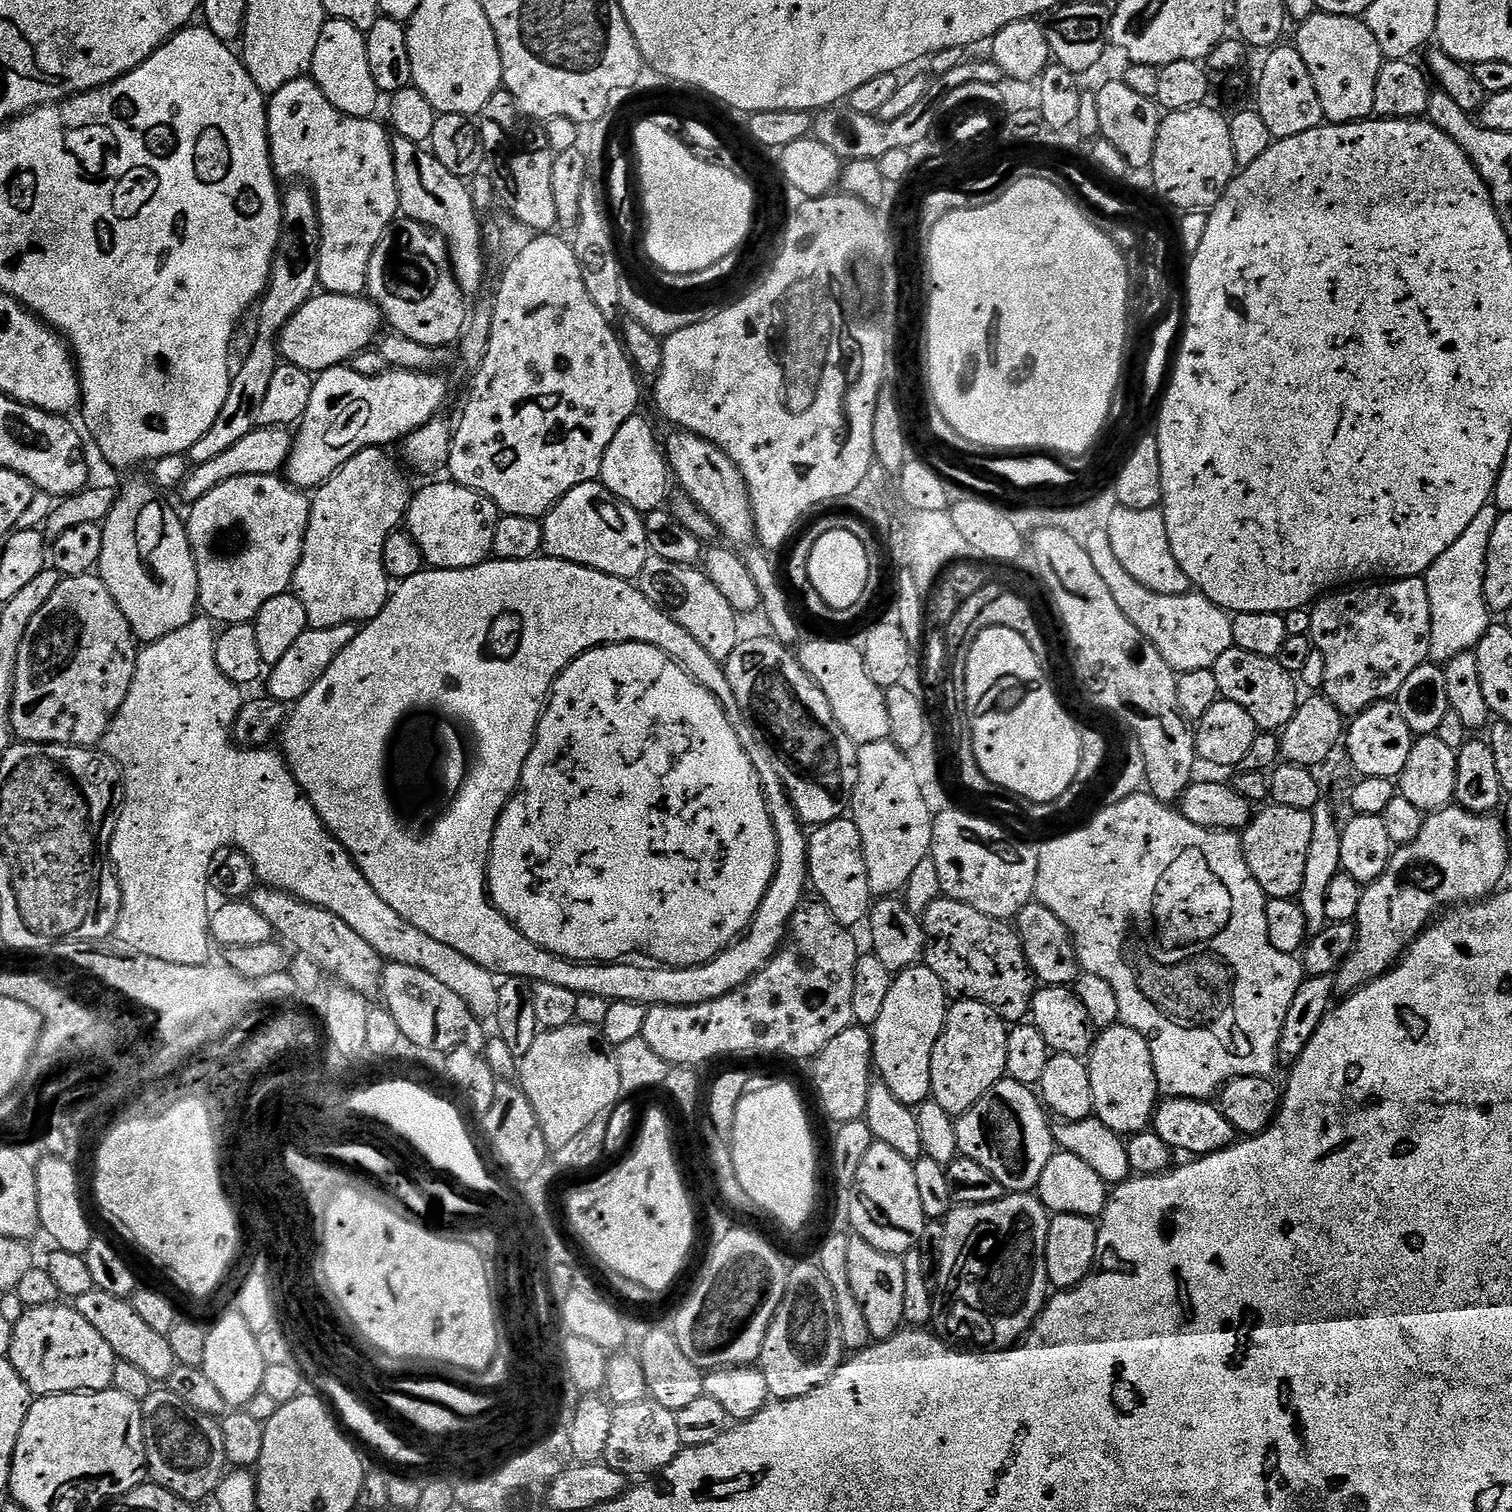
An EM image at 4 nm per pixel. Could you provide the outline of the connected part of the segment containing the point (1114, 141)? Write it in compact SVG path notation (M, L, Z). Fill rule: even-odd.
M1120 78L1106 81L1101 88L1095 89L1095 93L1098 102L1100 136L1121 152L1122 158L1126 158L1129 169L1147 169L1152 162L1154 142L1162 119L1161 109L1155 99L1142 97L1137 91L1130 90Z

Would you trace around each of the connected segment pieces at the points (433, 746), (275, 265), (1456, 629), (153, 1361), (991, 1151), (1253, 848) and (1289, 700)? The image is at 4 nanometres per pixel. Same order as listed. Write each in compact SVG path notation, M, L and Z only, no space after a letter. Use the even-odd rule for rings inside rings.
M489 558L484 563L473 568L434 568L414 574L414 578L406 578L395 585L394 591L389 595L386 606L379 614L369 620L357 631L354 642L330 662L330 670L318 678L318 682L288 713L282 729L282 755L288 763L288 769L292 771L292 777L298 782L301 792L308 797L308 801L314 806L314 810L320 816L324 827L331 832L337 842L350 854L350 858L358 866L358 870L374 886L374 894L394 910L410 926L422 930L422 934L430 934L430 938L442 942L442 946L451 946L458 950L458 954L466 954L470 962L478 962L486 970L490 970L497 978L522 978L529 982L551 982L554 986L562 986L565 990L574 990L577 996L582 994L598 994L598 998L618 1002L638 1002L655 1006L698 1006L702 1002L710 1002L714 998L722 998L730 994L738 986L742 986L754 974L761 972L772 957L780 951L786 940L786 929L794 910L798 910L800 903L806 899L806 893L810 888L808 879L808 838L809 833L800 819L800 815L794 810L794 806L788 797L788 791L784 788L782 778L778 778L776 769L777 761L773 753L766 747L755 728L749 724L748 719L742 714L738 706L738 698L734 698L734 690L730 687L730 678L724 672L724 664L719 660L710 658L705 648L691 636L687 630L682 630L674 618L670 618L646 594L640 592L639 587L631 580L614 578L610 574L602 574L593 568L571 564L565 560L551 558L537 558L534 560L498 560ZM604 644L649 644L658 650L662 650L682 670L690 674L722 706L726 718L730 718L730 726L734 726L734 734L738 734L738 742L742 742L742 750L750 754L750 762L754 762L754 770L760 779L760 785L764 788L764 801L768 803L768 813L774 822L776 841L778 842L778 858L776 859L776 873L754 914L747 932L729 948L719 952L710 962L699 964L693 968L669 968L667 966L648 966L652 968L639 968L636 962L617 962L614 964L581 964L578 960L567 960L558 954L548 952L544 948L529 942L495 906L492 905L488 895L488 856L492 853L492 839L496 833L496 823L500 821L500 815L504 813L504 807L512 799L517 788L520 787L522 770L526 766L526 758L536 741L536 727L540 724L540 715L544 712L544 705L552 694L554 682L564 673L566 666L574 663L582 654L586 654L592 648L601 648Z
M294 182L285 189L282 199L283 234L279 238L276 256L272 260L268 288L258 304L258 332L254 344L242 366L238 366L233 375L226 403L214 426L186 453L193 465L212 461L259 427L263 401L280 363L280 334L290 318L317 293L320 281L321 220L317 212L316 196L309 185Z
M1495 503L1482 506L1474 522L1466 526L1464 533L1450 545L1450 550L1445 550L1422 577L1426 594L1430 594L1429 661L1443 666L1450 658L1473 651L1490 627L1488 603L1484 597L1486 546L1490 546L1490 533L1500 513Z
M93 1288L90 1294L75 1297L74 1307L82 1318L86 1318L86 1322L90 1322L90 1326L94 1326L94 1330L98 1330L98 1334L102 1334L102 1338L106 1338L117 1361L125 1360L132 1366L138 1366L153 1382L167 1382L177 1365L174 1350L170 1350L168 1338L158 1334L143 1320L138 1310L134 1310L131 1300L123 1300L114 1294L106 1294L101 1288Z
M1011 1078L999 1080L994 1086L990 1086L990 1090L986 1090L986 1094L982 1094L978 1102L974 1102L970 1111L961 1114L956 1120L956 1137L960 1147L959 1155L978 1162L1001 1183L1008 1194L1031 1193L1039 1185L1042 1170L1046 1170L1046 1162L1050 1162L1052 1153L1057 1151L1056 1140L1052 1137L1050 1116L1041 1097L1029 1085Z
M1273 803L1261 807L1247 828L1243 829L1244 861L1269 900L1299 897L1306 871L1306 854L1310 851L1310 838L1313 835L1314 818L1311 812Z
M1233 646L1214 662L1211 668L1214 679L1218 681L1218 690L1223 699L1238 702L1250 718L1254 718L1257 729L1279 733L1294 718L1296 709L1300 707L1301 693L1296 693L1298 680L1293 673L1282 670L1282 666L1273 657L1262 654L1250 654L1250 650L1242 650Z

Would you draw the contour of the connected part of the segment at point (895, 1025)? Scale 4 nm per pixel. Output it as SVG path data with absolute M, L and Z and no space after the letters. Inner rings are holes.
M927 966L915 968L903 968L895 973L890 994L886 997L886 1003L882 1005L882 1014L878 1014L878 1022L871 1029L872 1034L872 1059L875 1071L879 1079L886 1086L898 1102L909 1106L919 1106L932 1095L932 1083L930 1082L930 1058L934 1054L934 1046L944 1029L944 1023L948 1017L950 997L944 988L942 978L934 974Z

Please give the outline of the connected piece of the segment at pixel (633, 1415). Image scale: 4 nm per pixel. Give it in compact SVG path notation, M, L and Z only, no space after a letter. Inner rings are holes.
M649 1398L613 1411L610 1438L606 1440L602 1460L618 1470L618 1474L626 1474L629 1478L652 1478L663 1473L664 1468L678 1458L681 1450L676 1413Z

